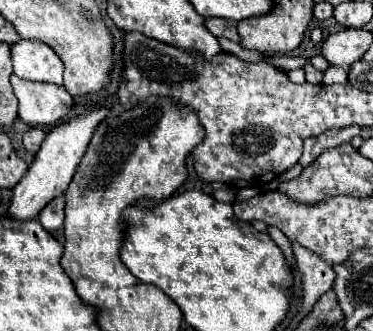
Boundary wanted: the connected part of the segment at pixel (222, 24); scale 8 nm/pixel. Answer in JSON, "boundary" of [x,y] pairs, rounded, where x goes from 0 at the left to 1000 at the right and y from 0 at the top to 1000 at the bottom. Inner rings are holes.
{"boundary":[[[550,57],[550,82],[576,106],[576,112],[609,112],[619,124],[641,124],[635,100],[635,69],[625,57]]]}

